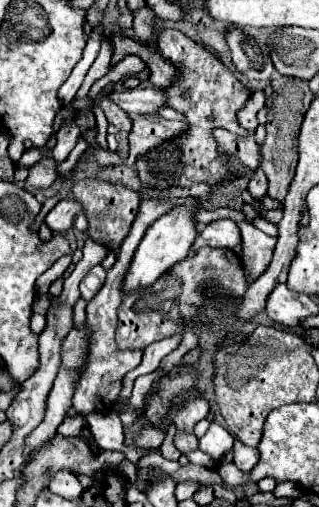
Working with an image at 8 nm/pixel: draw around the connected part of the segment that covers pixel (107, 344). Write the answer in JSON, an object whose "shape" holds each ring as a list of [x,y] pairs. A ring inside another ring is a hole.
{"shape":[[[142,196],[140,200],[140,208],[138,208],[138,214],[132,222],[132,228],[128,232],[128,236],[122,240],[122,244],[118,246],[116,250],[116,262],[112,266],[112,270],[108,272],[106,276],[106,282],[104,286],[100,288],[100,292],[88,302],[86,306],[86,316],[88,316],[88,324],[90,324],[90,330],[92,330],[92,340],[90,340],[90,356],[88,356],[88,366],[84,368],[84,372],[80,374],[80,380],[78,380],[78,386],[76,386],[76,392],[74,392],[74,398],[72,398],[72,406],[76,410],[88,410],[88,412],[98,412],[98,410],[104,410],[104,402],[102,402],[102,394],[108,394],[108,398],[116,398],[116,394],[120,392],[122,388],[122,378],[128,370],[134,370],[140,362],[142,362],[142,354],[144,350],[120,350],[116,346],[116,340],[114,340],[114,332],[116,332],[116,310],[120,306],[120,300],[124,296],[122,292],[122,282],[124,282],[124,276],[132,264],[132,258],[134,258],[134,252],[136,252],[136,246],[140,244],[144,232],[148,230],[148,226],[160,218],[164,212],[168,212],[172,206],[178,206],[180,204],[194,204],[198,206],[198,212],[196,213],[196,222],[201,225],[207,225],[218,219],[231,219],[238,223],[240,221],[247,221],[245,214],[240,211],[236,211],[232,208],[218,208],[215,210],[205,210],[200,204],[200,201],[196,197],[186,198],[166,198],[166,200],[154,200],[154,198],[146,198]]]}

